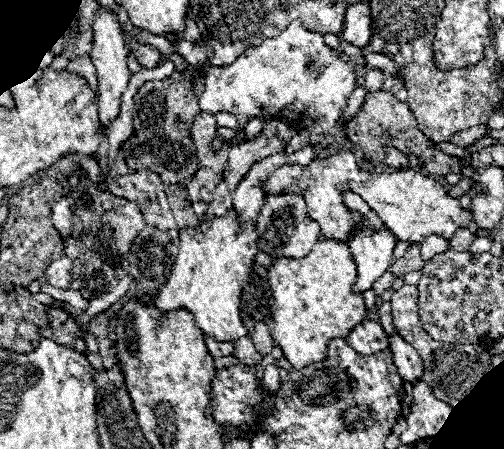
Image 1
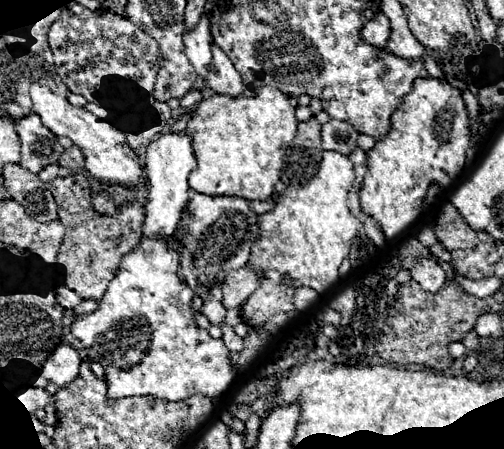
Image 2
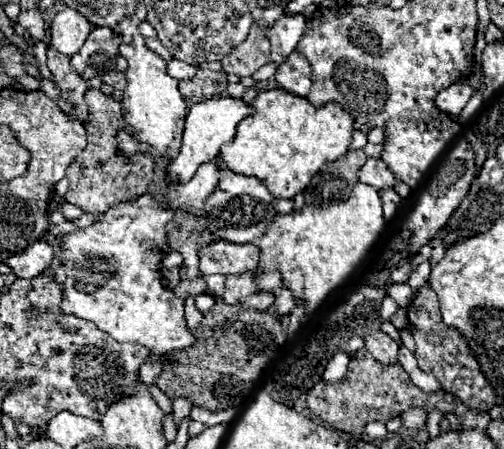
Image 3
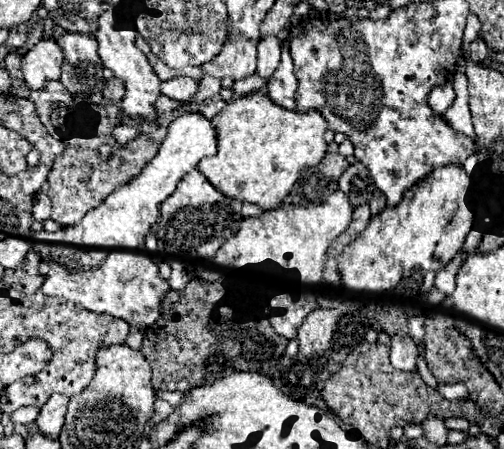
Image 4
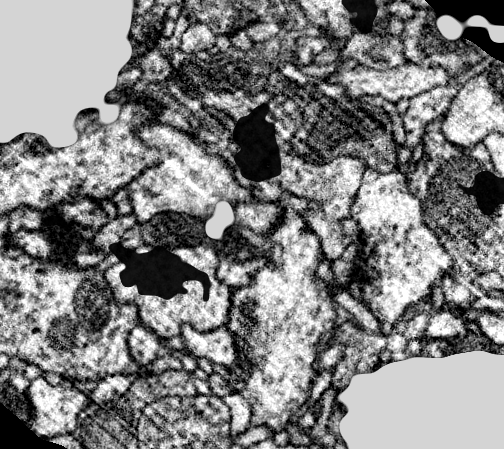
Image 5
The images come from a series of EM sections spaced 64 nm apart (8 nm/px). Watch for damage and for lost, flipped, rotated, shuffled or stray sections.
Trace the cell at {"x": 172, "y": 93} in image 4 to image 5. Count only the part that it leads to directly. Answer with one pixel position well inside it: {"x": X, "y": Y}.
{"x": 239, "y": 408}

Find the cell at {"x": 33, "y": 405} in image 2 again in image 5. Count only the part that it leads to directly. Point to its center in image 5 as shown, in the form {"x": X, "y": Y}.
{"x": 493, "y": 324}

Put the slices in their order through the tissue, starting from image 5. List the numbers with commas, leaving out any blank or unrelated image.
5, 1, 3, 2, 4

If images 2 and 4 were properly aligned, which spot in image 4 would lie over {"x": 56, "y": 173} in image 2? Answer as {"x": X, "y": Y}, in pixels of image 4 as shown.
{"x": 88, "y": 96}

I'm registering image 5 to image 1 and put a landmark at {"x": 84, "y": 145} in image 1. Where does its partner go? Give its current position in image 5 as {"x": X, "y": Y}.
{"x": 327, "y": 54}

